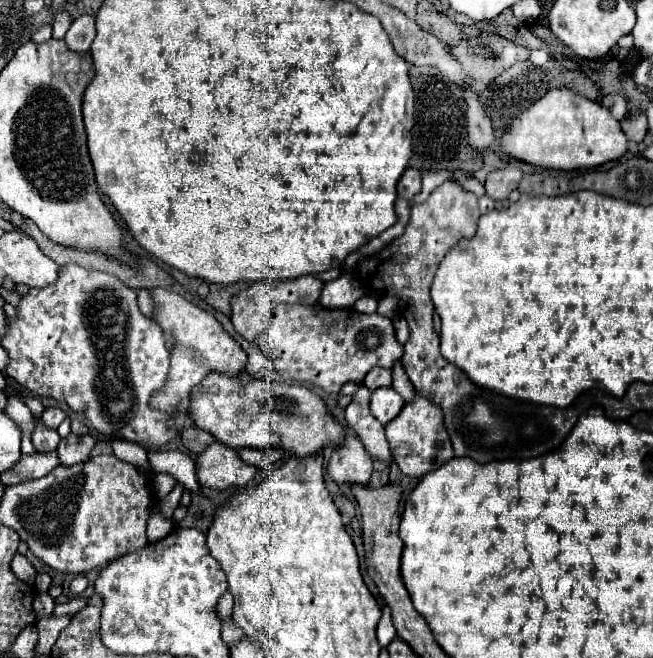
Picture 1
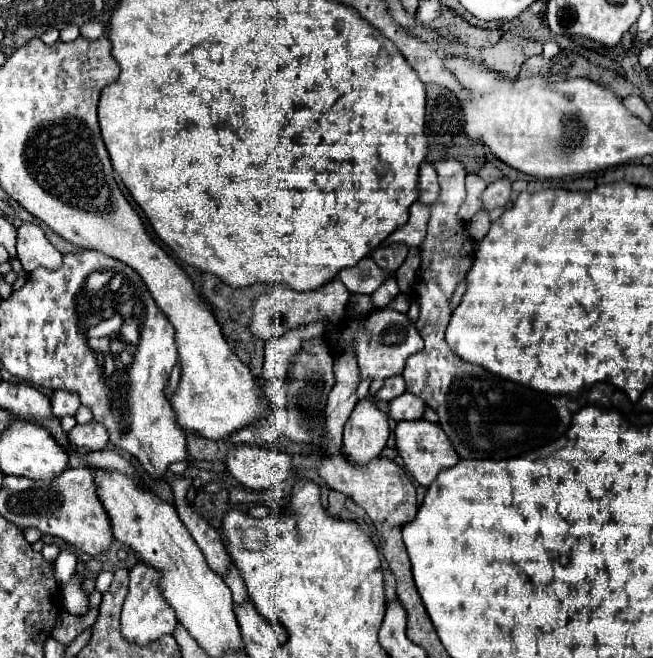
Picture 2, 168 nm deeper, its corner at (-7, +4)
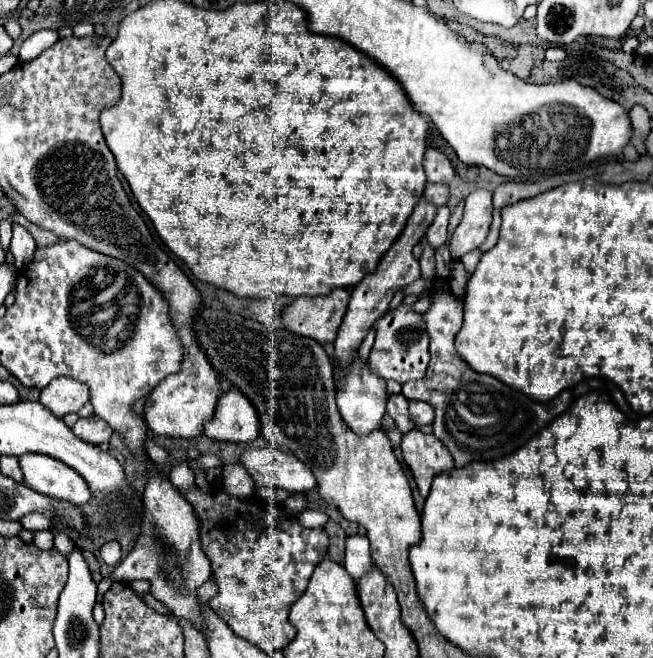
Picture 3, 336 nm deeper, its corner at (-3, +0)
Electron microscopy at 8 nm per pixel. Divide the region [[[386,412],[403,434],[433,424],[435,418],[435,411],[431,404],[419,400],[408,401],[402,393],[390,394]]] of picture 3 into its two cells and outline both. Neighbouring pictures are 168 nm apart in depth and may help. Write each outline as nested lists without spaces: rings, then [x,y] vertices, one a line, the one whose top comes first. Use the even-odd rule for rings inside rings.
[[[402,393],[390,394],[387,399],[386,412],[403,434],[408,434],[416,429],[416,424],[409,415],[409,401]]]
[[[419,400],[409,401],[409,415],[416,424],[416,429],[433,424],[435,411],[431,404]]]

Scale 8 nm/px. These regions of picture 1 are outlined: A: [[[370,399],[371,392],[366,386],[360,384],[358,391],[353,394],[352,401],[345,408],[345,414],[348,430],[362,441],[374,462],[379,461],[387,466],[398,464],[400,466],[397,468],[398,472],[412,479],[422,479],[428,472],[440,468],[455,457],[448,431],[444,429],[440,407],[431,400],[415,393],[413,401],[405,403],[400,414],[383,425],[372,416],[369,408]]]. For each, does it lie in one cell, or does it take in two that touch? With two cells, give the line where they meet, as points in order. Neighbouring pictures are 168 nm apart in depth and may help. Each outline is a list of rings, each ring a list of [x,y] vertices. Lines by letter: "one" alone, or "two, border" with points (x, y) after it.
A: two, border (384, 425), (385, 440), (394, 463)

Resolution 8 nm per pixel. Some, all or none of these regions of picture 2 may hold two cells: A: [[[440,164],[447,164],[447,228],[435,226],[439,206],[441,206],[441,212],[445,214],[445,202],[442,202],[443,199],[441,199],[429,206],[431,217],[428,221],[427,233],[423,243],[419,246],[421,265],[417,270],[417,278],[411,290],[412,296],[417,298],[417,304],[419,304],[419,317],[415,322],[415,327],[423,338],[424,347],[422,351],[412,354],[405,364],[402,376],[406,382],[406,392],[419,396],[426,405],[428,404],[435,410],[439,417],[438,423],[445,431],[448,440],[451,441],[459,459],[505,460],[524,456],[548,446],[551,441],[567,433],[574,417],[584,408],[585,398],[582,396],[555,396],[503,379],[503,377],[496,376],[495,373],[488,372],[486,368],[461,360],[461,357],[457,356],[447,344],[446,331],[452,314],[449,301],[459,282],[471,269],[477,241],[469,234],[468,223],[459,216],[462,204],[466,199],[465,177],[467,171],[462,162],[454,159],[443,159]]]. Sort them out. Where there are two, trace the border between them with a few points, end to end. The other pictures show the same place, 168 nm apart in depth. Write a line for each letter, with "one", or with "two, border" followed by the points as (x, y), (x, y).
A: one

